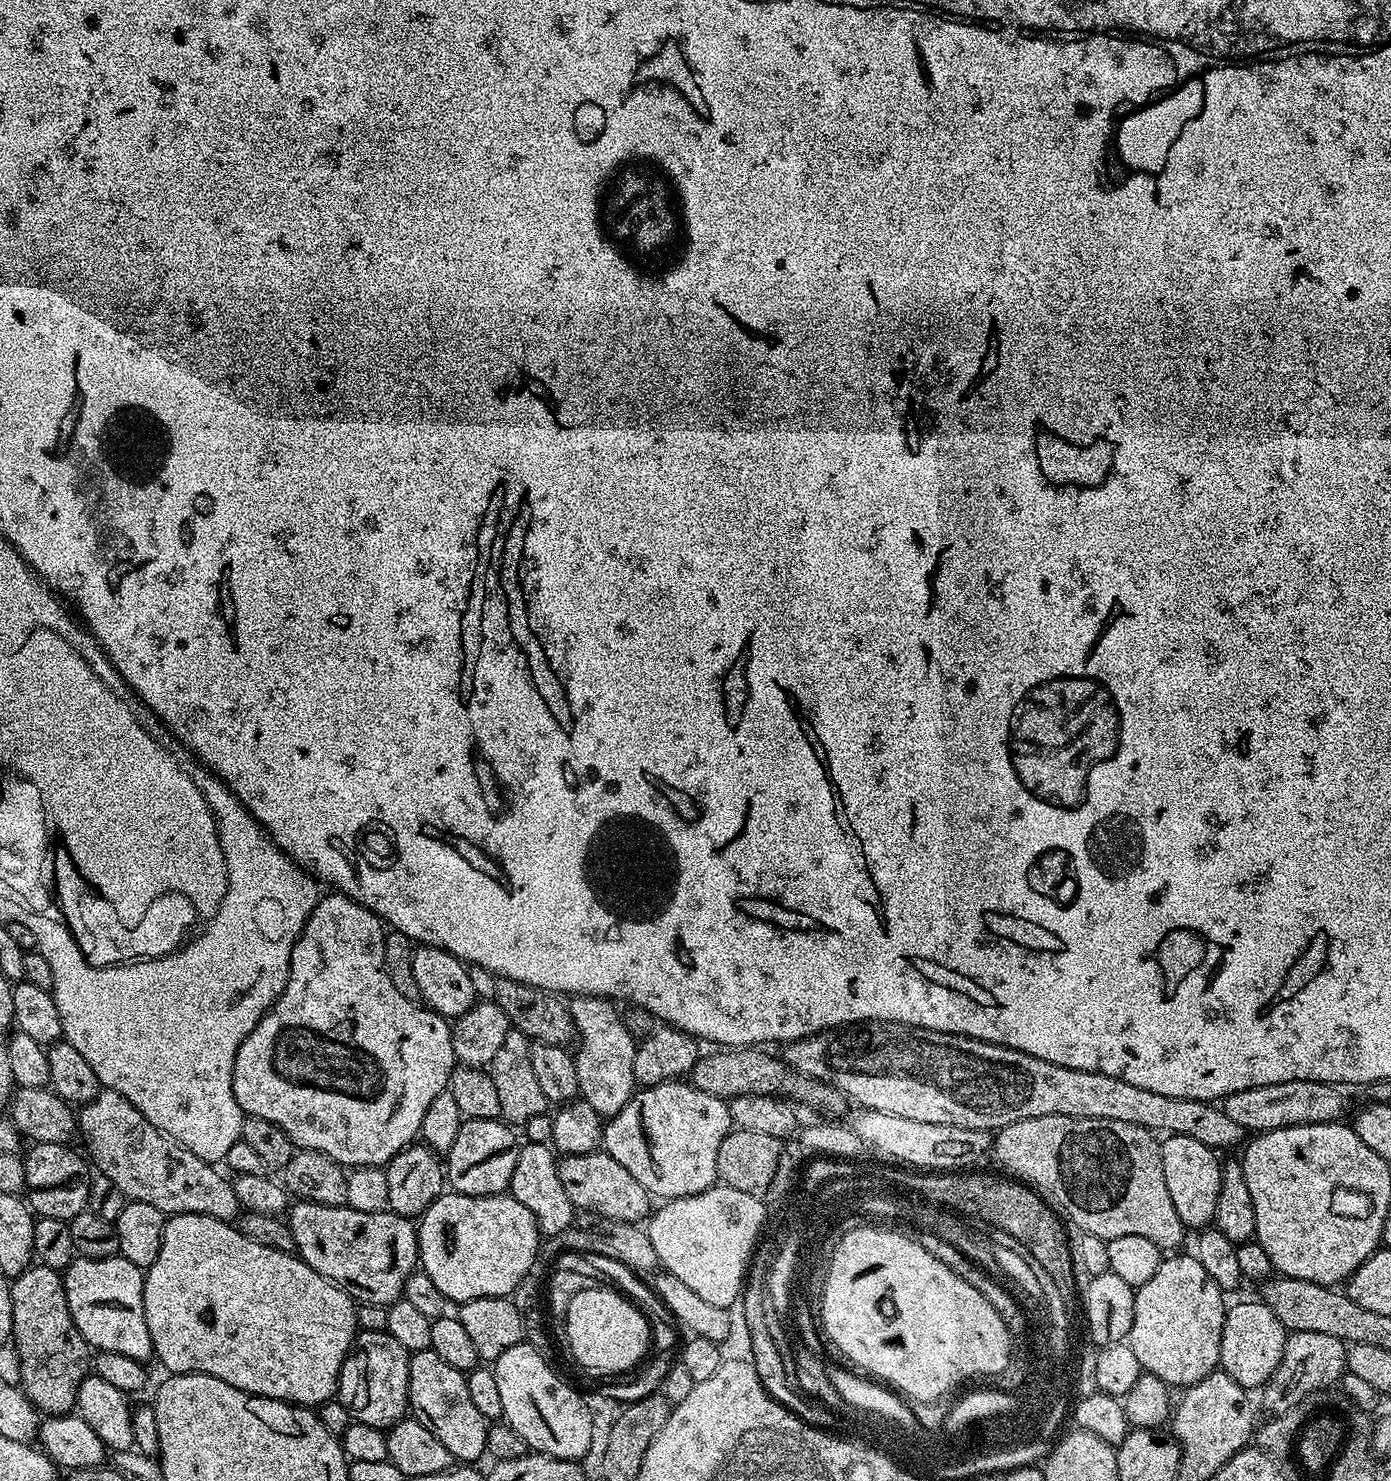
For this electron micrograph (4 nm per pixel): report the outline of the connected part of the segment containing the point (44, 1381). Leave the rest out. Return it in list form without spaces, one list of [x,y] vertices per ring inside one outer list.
[[[39,1262],[33,1263],[25,1272],[20,1272],[10,1284],[12,1290],[12,1334],[20,1365],[22,1378],[19,1387],[23,1389],[33,1407],[44,1414],[68,1414],[75,1409],[76,1395],[80,1383],[90,1368],[90,1345],[84,1341],[66,1302],[66,1290],[61,1273],[55,1268]]]

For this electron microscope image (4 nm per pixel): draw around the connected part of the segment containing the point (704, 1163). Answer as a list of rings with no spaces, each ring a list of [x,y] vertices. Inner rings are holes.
[[[679,1079],[665,1080],[663,1083],[649,1084],[633,1092],[630,1099],[616,1114],[607,1117],[606,1123],[602,1128],[602,1148],[603,1151],[614,1158],[614,1162],[622,1162],[622,1166],[626,1166],[626,1170],[630,1170],[630,1174],[634,1174],[634,1178],[638,1178],[641,1186],[653,1197],[664,1196],[660,1198],[676,1200],[680,1196],[693,1196],[699,1192],[704,1192],[707,1188],[713,1187],[717,1183],[718,1177],[716,1172],[718,1170],[719,1143],[726,1138],[728,1132],[731,1132],[733,1128],[732,1115],[727,1103],[721,1097],[714,1094],[706,1094],[694,1087],[691,1082],[681,1082]]]

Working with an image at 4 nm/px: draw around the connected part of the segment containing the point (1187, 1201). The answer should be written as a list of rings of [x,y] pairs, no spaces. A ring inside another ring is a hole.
[[[1169,1135],[1168,1141],[1160,1144],[1162,1174],[1166,1174],[1166,1190],[1174,1198],[1174,1210],[1182,1218],[1185,1229],[1203,1230],[1216,1219],[1218,1196],[1222,1186],[1224,1170],[1221,1157],[1210,1146],[1198,1142],[1198,1138]]]

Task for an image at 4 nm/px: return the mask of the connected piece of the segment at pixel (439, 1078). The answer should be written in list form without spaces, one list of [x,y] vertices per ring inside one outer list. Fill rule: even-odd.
[[[312,912],[304,927],[304,933],[296,939],[296,945],[292,948],[288,981],[282,994],[265,1012],[258,1026],[250,1030],[242,1046],[238,1046],[234,1058],[234,1098],[244,1113],[266,1118],[282,1126],[282,1130],[286,1130],[297,1149],[318,1150],[349,1169],[387,1165],[403,1148],[413,1143],[420,1136],[426,1109],[430,1107],[430,1102],[434,1102],[434,1098],[438,1098],[438,1094],[445,1092],[448,1079],[452,1077],[452,1069],[458,1064],[449,1021],[423,1003],[406,998],[406,994],[402,994],[402,990],[398,990],[398,986],[390,982],[390,974],[384,965],[385,935],[386,932],[316,932],[316,915]]]

